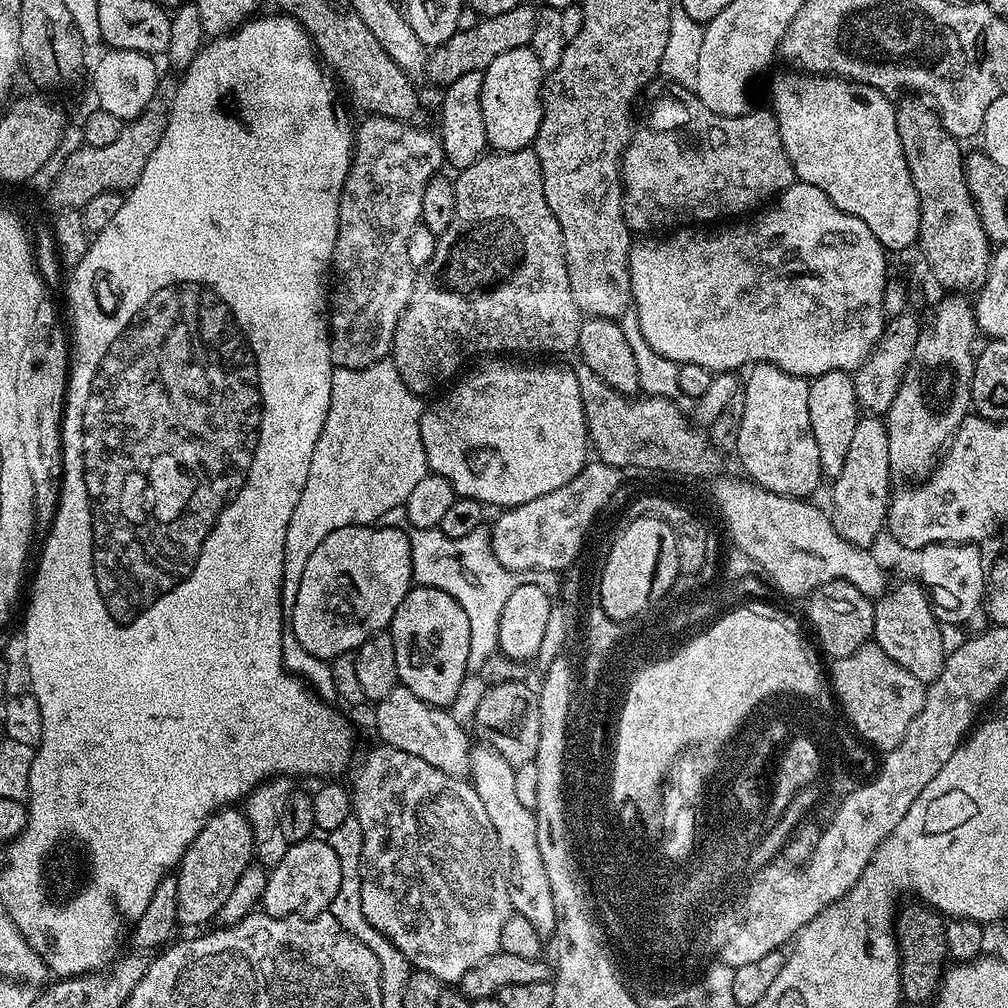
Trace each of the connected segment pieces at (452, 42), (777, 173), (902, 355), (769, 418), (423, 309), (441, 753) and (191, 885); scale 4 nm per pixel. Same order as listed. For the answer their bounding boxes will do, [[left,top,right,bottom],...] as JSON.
[[424,2,537,86],[620,91,796,234],[852,310,922,415],[734,364,822,497],[390,147,582,394],[376,686,473,777],[175,807,257,925]]

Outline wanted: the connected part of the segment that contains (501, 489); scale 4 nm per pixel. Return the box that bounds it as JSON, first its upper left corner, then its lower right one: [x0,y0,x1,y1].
[420,364,590,510]

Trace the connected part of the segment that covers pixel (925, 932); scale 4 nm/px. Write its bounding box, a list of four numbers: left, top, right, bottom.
[894,901,949,1004]

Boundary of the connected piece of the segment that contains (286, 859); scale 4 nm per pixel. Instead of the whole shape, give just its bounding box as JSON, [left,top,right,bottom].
[262,838,342,916]

